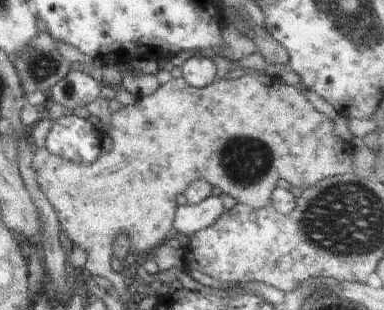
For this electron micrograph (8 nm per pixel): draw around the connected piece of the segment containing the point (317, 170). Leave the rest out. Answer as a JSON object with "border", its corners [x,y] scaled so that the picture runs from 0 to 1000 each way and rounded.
{"border":[[[659,229],[617,255],[563,255],[526,284],[492,274],[477,252],[448,252],[398,303],[365,313],[354,332],[289,368],[286,419],[279,410],[279,426],[266,432],[279,468],[247,526],[169,519],[133,500],[117,474],[91,481],[83,506],[96,597],[143,677],[156,739],[190,790],[227,810],[221,884],[258,881],[263,858],[289,835],[286,794],[315,752],[331,752],[344,823],[401,810],[432,784],[453,755],[456,635],[477,626],[490,590],[508,577],[534,577],[617,655],[672,677],[706,658],[708,616],[727,577],[794,613],[839,577],[898,565],[924,545],[914,471],[872,426],[867,381],[831,365],[789,290]]]}

